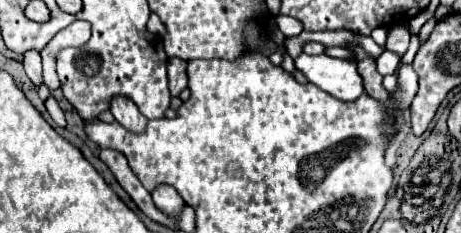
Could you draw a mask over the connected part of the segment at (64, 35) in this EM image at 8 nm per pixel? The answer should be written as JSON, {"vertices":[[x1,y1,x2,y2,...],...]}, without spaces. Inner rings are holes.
{"vertices":[[75,21,63,31,59,31,41,51,43,57,43,81,49,89,59,87,59,77,57,77,57,53,65,47,83,47,91,37,91,25,87,21]]}

